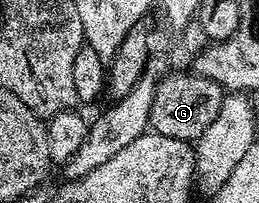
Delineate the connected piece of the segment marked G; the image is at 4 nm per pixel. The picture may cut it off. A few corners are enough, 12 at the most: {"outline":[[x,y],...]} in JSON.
{"outline":[[194,70],[169,71],[151,131],[195,142],[218,118],[225,89]]}

